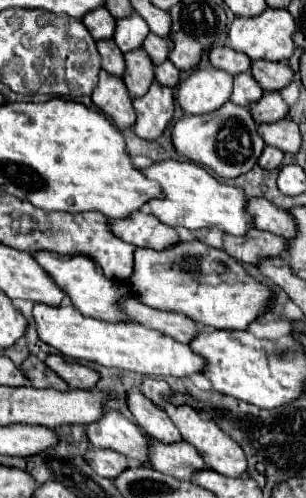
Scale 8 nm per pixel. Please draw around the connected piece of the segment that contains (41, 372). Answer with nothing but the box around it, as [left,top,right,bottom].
[20,355,68,391]

